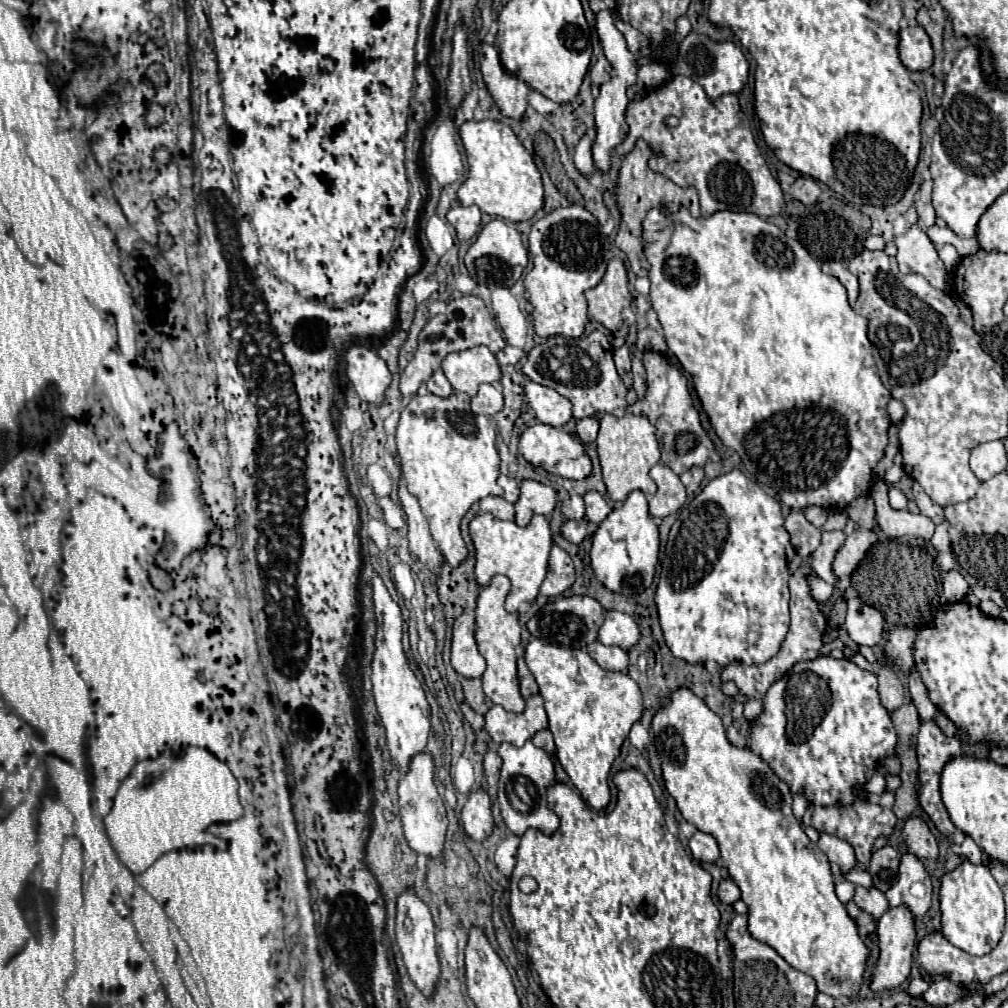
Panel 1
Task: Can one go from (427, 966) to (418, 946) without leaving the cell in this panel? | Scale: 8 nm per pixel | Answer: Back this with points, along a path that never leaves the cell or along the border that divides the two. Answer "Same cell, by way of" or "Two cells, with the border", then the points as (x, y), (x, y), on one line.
Same cell, by way of (418, 956)

